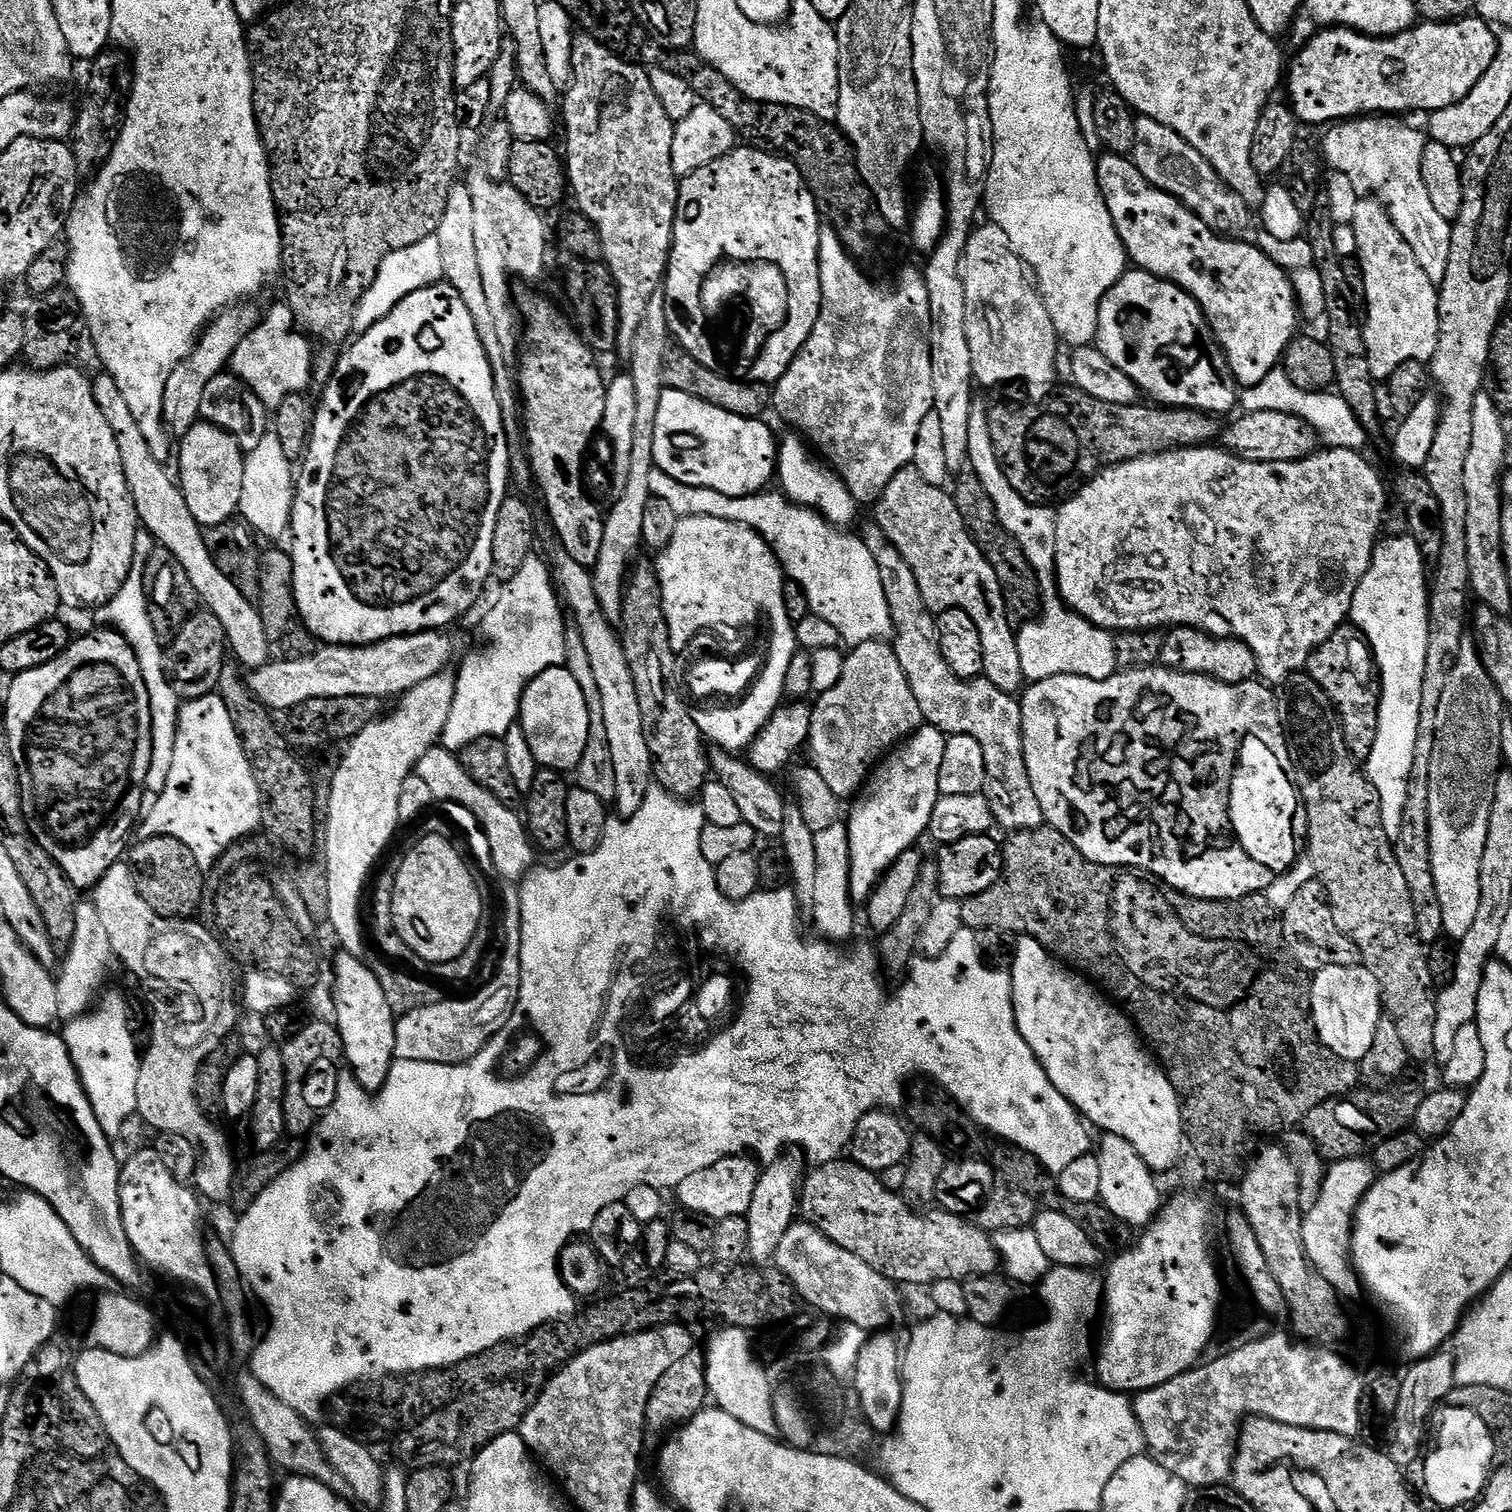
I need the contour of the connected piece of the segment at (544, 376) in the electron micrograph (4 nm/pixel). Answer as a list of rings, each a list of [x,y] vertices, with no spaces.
[[[528,296],[524,302],[521,301],[520,312],[522,315],[522,356],[524,358],[518,368],[518,392],[522,397],[522,428],[526,433],[526,451],[530,457],[532,466],[532,474],[534,477],[535,487],[540,487],[540,492],[544,495],[544,504],[548,507],[548,516],[552,519],[552,528],[556,531],[559,547],[566,550],[566,554],[570,554],[570,558],[574,558],[574,562],[578,562],[578,566],[586,569],[593,569],[598,562],[598,556],[602,554],[602,534],[604,533],[604,518],[605,513],[601,510],[594,501],[588,497],[588,492],[584,489],[584,455],[588,452],[588,443],[592,440],[592,435],[595,432],[601,431],[601,424],[603,422],[603,410],[606,407],[606,377],[600,373],[600,368],[596,365],[598,360],[597,353],[593,352],[588,347],[587,342],[584,340],[583,335],[574,327],[573,321],[563,316],[550,301],[544,296]]]

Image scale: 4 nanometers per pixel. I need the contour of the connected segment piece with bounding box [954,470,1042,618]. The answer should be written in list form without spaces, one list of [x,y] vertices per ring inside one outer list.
[[[965,470],[959,473],[957,480],[960,481],[957,482],[956,488],[954,487],[954,495],[958,514],[962,514],[962,522],[966,522],[968,533],[974,537],[982,554],[992,562],[992,568],[998,574],[1000,584],[1004,588],[1004,601],[1008,603],[1009,613],[1016,615],[1017,612],[1020,616],[1028,616],[1024,618],[1035,617],[1041,611],[1042,601],[1036,577],[1028,564],[1026,554],[1000,527],[994,510],[994,502],[990,502],[990,498],[976,473]]]

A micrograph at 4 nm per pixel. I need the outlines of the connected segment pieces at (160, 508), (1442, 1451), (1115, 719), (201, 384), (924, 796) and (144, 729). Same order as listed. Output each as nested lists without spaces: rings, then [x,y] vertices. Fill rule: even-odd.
[[[107,374],[95,377],[92,389],[94,400],[98,402],[98,410],[106,418],[110,430],[114,430],[114,442],[118,442],[118,454],[122,458],[122,474],[126,474],[126,482],[130,486],[130,494],[134,498],[136,513],[140,519],[143,531],[156,541],[161,549],[165,548],[167,555],[186,570],[190,582],[194,582],[194,590],[198,590],[201,605],[222,622],[222,630],[228,635],[228,647],[231,655],[245,669],[255,670],[269,663],[268,647],[270,641],[266,634],[266,626],[262,626],[259,607],[252,604],[245,592],[238,590],[234,582],[222,570],[218,570],[218,562],[208,549],[205,529],[190,514],[190,506],[186,506],[184,491],[175,479],[168,477],[165,465],[154,458],[150,445],[142,435],[142,429],[130,411],[130,405],[122,390],[118,390],[118,382]]]
[[[1445,1407],[1439,1413],[1440,1420],[1444,1425],[1440,1428],[1440,1433],[1436,1436],[1436,1445],[1432,1448],[1432,1453],[1425,1455],[1422,1460],[1422,1465],[1424,1464],[1424,1488],[1428,1491],[1428,1496],[1433,1500],[1434,1503],[1437,1504],[1440,1508],[1460,1508],[1465,1504],[1465,1506],[1471,1505],[1473,1502],[1480,1499],[1481,1494],[1484,1492],[1484,1487],[1488,1485],[1488,1478],[1490,1473],[1493,1471],[1494,1463],[1492,1464],[1492,1459],[1495,1458],[1496,1452],[1498,1456],[1498,1445],[1492,1436],[1492,1431],[1486,1426],[1486,1422],[1482,1422],[1482,1418],[1478,1418],[1478,1414],[1474,1414],[1470,1410],[1466,1410],[1465,1408],[1450,1408]]]
[[[1163,666],[1120,670],[1105,680],[1051,676],[1029,683],[1019,697],[1022,742],[1030,786],[1034,786],[1047,827],[1062,833],[1090,862],[1151,874],[1186,896],[1197,896],[1200,900],[1241,900],[1243,896],[1263,893],[1297,862],[1292,857],[1291,819],[1299,793],[1290,771],[1288,737],[1280,721],[1277,699],[1277,693],[1267,683],[1255,679],[1237,687],[1202,674],[1175,672]]]
[[[233,306],[225,308],[203,332],[200,333],[195,348],[170,374],[170,382],[166,382],[166,394],[162,394],[162,414],[164,415],[164,426],[173,437],[183,438],[200,420],[200,407],[202,406],[202,394],[209,384],[210,378],[221,375],[231,365],[232,356],[238,350],[242,338],[256,329],[256,325],[262,319],[261,309],[244,308],[248,306]]]
[[[921,726],[872,769],[864,787],[851,801],[846,823],[853,905],[867,905],[888,867],[906,850],[917,847],[916,839],[927,833],[934,806],[941,797],[938,773],[942,771],[942,754],[946,754],[947,741],[942,730]]]
[[[96,630],[81,640],[73,639],[68,648],[58,658],[46,662],[46,666],[38,666],[34,670],[26,670],[15,677],[16,680],[8,688],[8,705],[4,708],[2,723],[6,726],[10,738],[10,754],[14,754],[14,762],[18,766],[18,774],[23,779],[26,789],[26,811],[28,826],[36,841],[68,875],[68,880],[77,890],[91,890],[104,877],[110,866],[121,863],[126,856],[128,835],[134,832],[140,817],[142,796],[146,789],[146,774],[150,770],[150,754],[152,753],[152,719],[150,718],[150,694],[146,690],[146,682],[142,682],[142,670],[138,670],[138,658],[126,642],[126,638],[115,630]]]

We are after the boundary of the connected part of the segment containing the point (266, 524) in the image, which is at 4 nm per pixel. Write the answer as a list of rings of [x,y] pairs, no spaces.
[[[270,430],[263,436],[262,441],[258,442],[255,450],[247,453],[243,468],[242,498],[240,499],[239,515],[245,520],[250,528],[262,538],[272,539],[272,542],[289,533],[292,521],[292,504],[295,500],[295,475],[291,470],[292,462],[286,458],[282,451],[282,442],[274,430]]]

